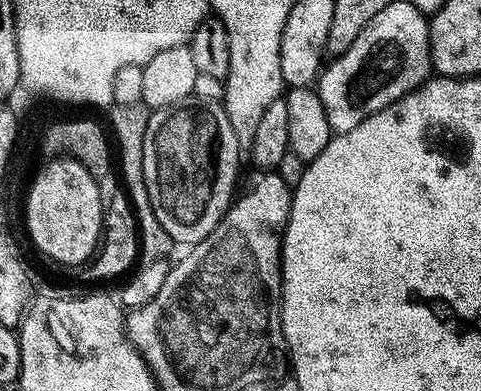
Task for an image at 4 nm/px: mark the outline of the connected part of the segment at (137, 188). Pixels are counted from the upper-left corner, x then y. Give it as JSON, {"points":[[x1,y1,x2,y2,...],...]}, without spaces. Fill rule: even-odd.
{"points":[[143,104,114,105,109,110,110,125,108,124,113,144,116,146,116,165,117,168,118,165,122,168,122,181,126,184,124,193,133,208,134,218,138,220,138,244,143,262,155,261,161,257,169,258,172,248,168,231,160,227,160,219,156,219,156,211,152,211,152,203,148,199,148,187,144,183,144,131,148,131,151,112]]}

